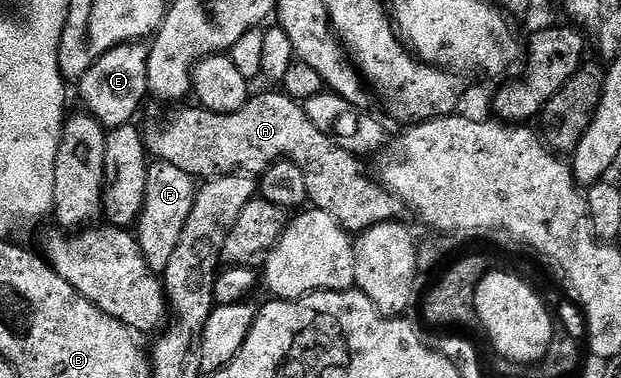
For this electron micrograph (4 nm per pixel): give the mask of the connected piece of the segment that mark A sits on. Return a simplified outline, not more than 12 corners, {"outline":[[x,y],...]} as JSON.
{"outline":[[282,90],[241,109],[184,106],[146,128],[192,179],[288,159],[310,206],[348,233],[404,218]]}

